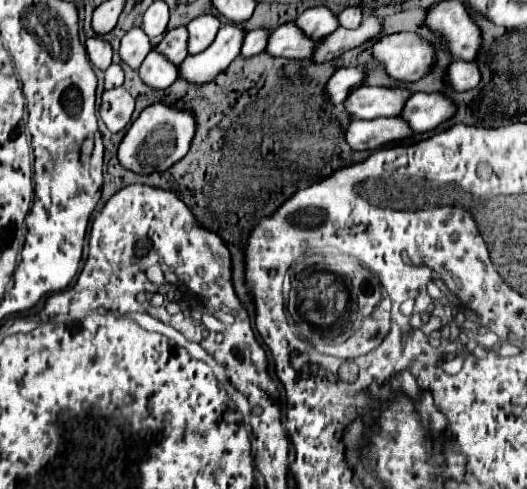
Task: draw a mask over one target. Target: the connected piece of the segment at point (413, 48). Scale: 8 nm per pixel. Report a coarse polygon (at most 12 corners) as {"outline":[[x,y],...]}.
{"outline":[[417,33],[379,39],[373,57],[397,81],[419,81],[435,47]]}

